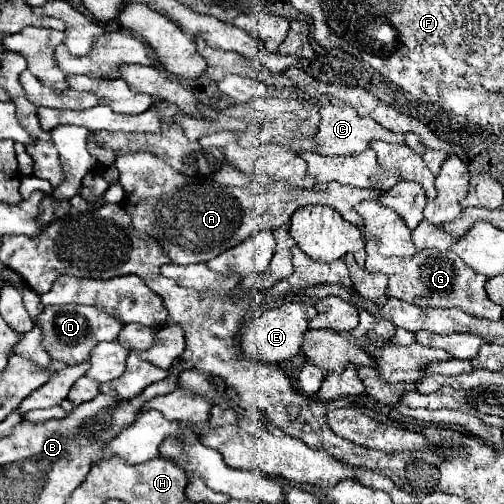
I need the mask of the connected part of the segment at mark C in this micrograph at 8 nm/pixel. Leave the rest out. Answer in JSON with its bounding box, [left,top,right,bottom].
[316,105,404,155]

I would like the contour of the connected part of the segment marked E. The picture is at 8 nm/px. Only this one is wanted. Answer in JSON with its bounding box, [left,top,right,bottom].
[242,301,318,365]

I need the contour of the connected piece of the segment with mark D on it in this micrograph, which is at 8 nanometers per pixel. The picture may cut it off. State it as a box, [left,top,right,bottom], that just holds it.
[38,305,122,365]

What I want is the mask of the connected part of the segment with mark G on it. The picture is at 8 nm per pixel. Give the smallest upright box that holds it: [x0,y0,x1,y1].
[365,236,502,321]

